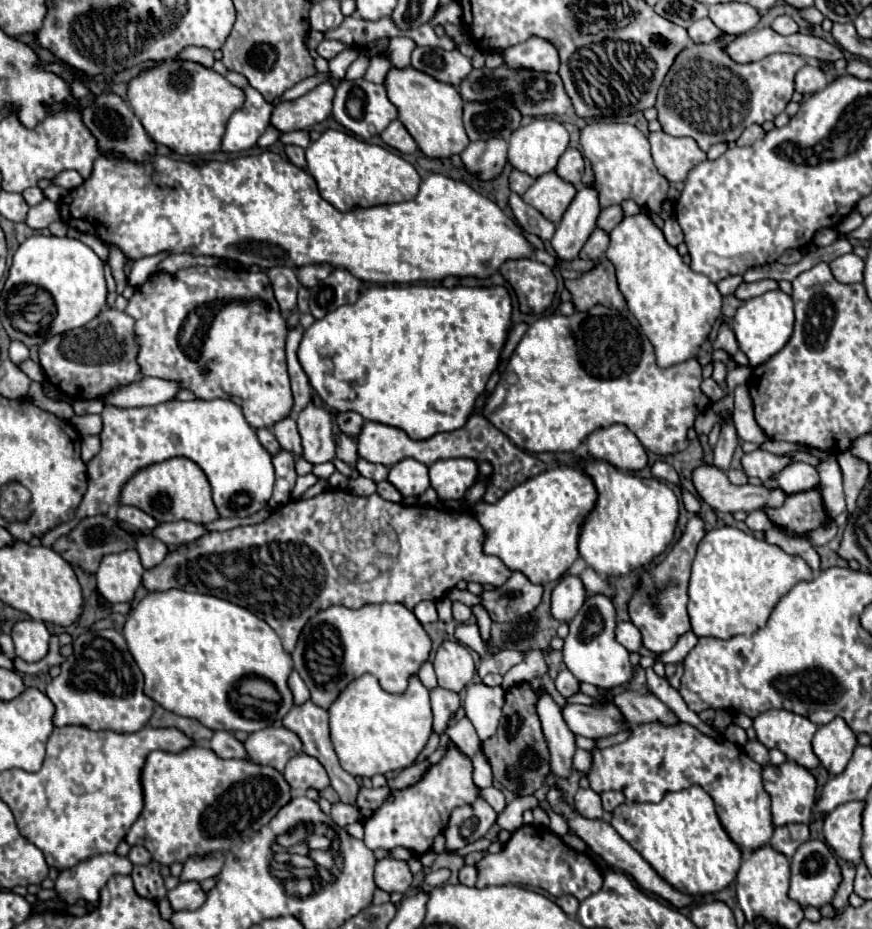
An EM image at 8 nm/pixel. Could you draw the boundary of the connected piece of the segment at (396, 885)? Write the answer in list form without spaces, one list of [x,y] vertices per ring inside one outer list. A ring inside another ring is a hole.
[[[383,857],[377,861],[375,867],[375,883],[379,889],[393,893],[405,893],[413,881],[413,875],[409,871],[407,861],[399,861],[393,857]]]

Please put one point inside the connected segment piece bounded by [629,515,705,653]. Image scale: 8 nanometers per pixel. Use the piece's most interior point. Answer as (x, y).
(658, 608)

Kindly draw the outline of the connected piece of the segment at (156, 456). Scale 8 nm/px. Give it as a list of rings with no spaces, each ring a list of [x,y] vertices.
[[[195,399],[195,401],[167,401],[153,407],[105,407],[101,431],[101,451],[87,463],[89,487],[81,499],[75,521],[57,527],[53,539],[67,533],[69,527],[77,525],[79,519],[107,513],[109,507],[119,505],[123,485],[141,469],[163,463],[173,457],[185,457],[197,463],[207,475],[213,501],[221,517],[249,517],[259,509],[265,509],[273,483],[275,471],[271,455],[259,443],[255,429],[247,425],[243,411],[229,399]]]

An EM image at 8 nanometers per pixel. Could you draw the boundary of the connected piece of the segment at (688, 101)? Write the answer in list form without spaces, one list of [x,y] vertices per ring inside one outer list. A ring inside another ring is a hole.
[[[719,37],[719,41],[711,41],[703,45],[693,43],[687,49],[683,49],[675,59],[675,63],[671,65],[669,73],[665,75],[665,81],[659,89],[657,103],[655,103],[663,131],[673,137],[693,137],[703,151],[707,151],[715,143],[737,141],[737,137],[743,133],[745,127],[753,123],[763,125],[765,121],[773,121],[779,113],[783,113],[793,95],[795,73],[807,65],[807,61],[801,55],[787,55],[787,53],[769,55],[757,63],[743,65],[727,57],[727,53],[723,53],[723,47],[725,47],[725,37]]]

